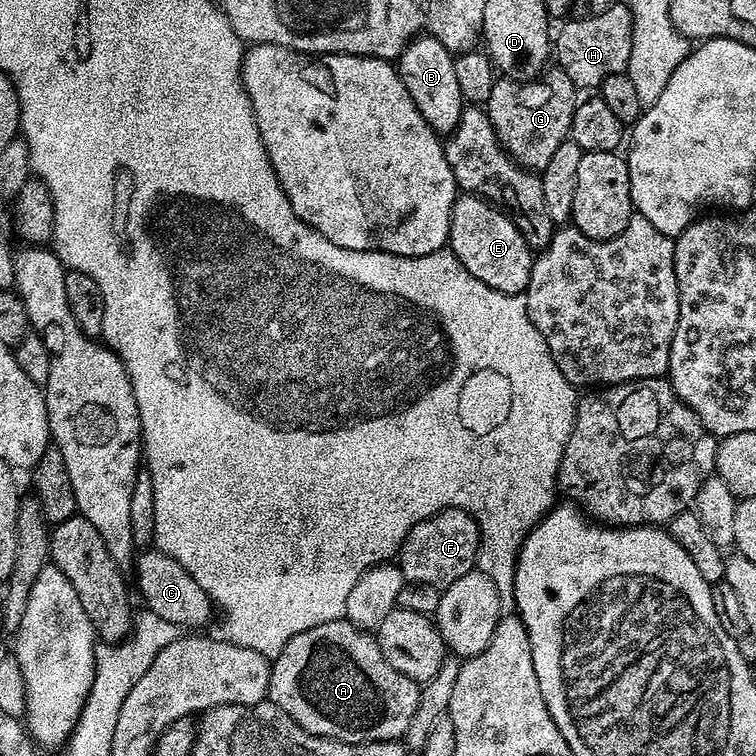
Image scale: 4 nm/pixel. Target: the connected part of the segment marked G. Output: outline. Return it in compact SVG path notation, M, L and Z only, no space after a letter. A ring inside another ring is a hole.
M558 66L549 67L535 80L497 79L486 111L494 126L494 134L509 156L523 168L543 170L554 150L569 139L574 110L578 103L578 89Z

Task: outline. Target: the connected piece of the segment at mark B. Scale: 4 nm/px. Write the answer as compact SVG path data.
M421 34L409 40L404 47L404 53L398 61L398 71L404 77L410 98L414 98L414 106L418 106L418 114L426 118L437 134L451 134L466 107L462 90L458 90L458 77L454 75L453 53L448 52L438 38Z

